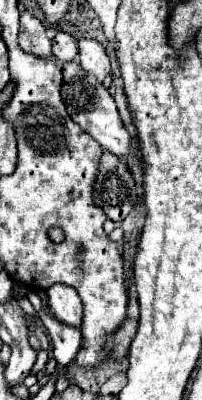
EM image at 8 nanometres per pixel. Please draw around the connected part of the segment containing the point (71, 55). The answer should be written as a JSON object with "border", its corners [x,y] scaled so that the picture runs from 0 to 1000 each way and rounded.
{"border":[[[282,78],[282,88],[262,93],[262,138],[292,158],[332,158],[361,153],[381,143],[391,123],[381,123],[381,98],[342,83]]]}

